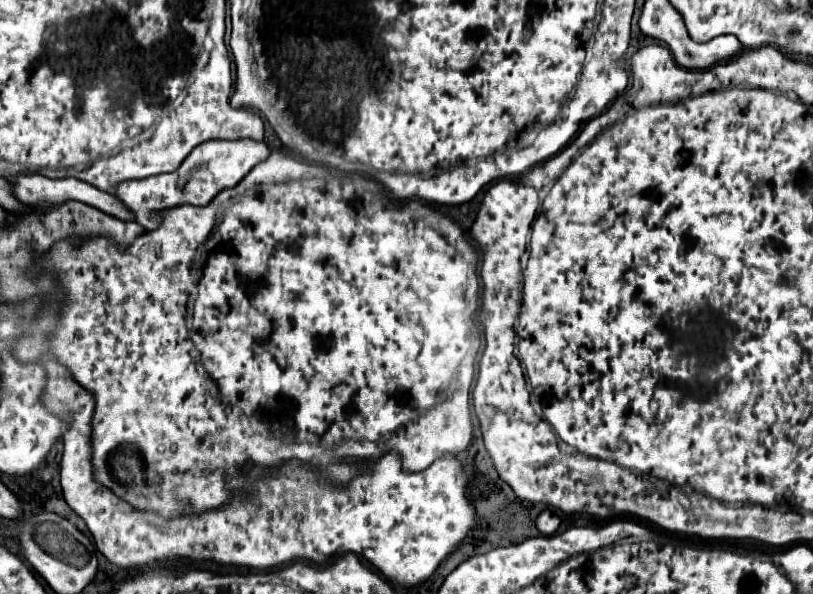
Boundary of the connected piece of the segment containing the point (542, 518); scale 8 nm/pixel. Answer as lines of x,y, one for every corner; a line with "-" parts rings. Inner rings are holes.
545,509
539,517
537,517
537,529
543,533
543,535
553,535
559,527
559,517
555,513
551,513
549,509

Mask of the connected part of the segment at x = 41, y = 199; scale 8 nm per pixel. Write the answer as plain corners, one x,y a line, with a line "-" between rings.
23,173
9,179
9,183
15,185
11,189
21,203
45,203
45,199
73,199
97,207
107,215
117,215
117,219
133,221
129,211
125,211
125,207
121,207
121,203
117,203
117,199
113,199
111,193
105,193
75,177
49,179
39,173

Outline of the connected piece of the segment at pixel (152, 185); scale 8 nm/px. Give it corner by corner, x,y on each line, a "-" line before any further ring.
237,139
237,141
205,141
197,145
179,169
173,173
163,173
147,177
141,181
123,181
115,187
115,197
135,215
135,221
145,229
155,229
159,225
159,213
177,205
207,205
221,189
235,187
257,163
269,157
269,147
265,141

